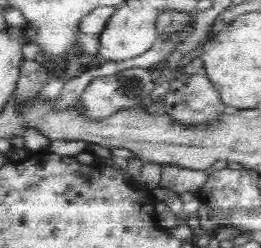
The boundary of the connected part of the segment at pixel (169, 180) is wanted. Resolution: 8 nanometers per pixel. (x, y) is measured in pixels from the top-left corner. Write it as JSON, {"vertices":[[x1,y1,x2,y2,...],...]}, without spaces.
{"vertices":[[162,165,159,187,171,190,173,194,196,193,207,182,208,174,204,170,193,170,175,165]]}

